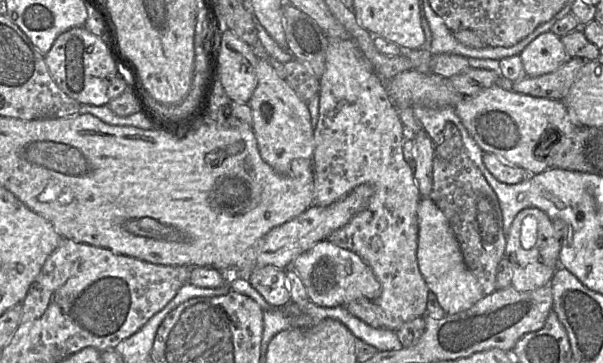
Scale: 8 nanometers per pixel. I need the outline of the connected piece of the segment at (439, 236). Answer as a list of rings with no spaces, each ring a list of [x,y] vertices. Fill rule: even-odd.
[[[421,198],[418,210],[417,261],[419,270],[429,288],[447,315],[471,308],[485,294],[475,275],[468,269],[459,242],[444,213],[430,198]]]

